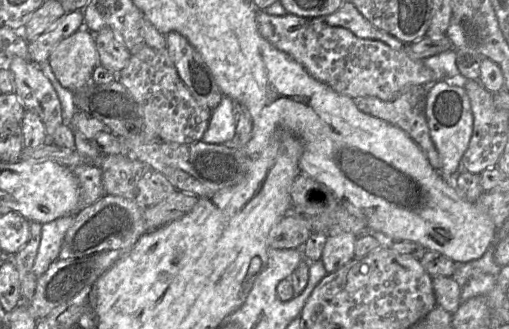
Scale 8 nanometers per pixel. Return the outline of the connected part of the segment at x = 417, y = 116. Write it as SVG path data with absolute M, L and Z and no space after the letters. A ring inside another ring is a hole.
M413 85L403 91L397 98L391 101L384 101L377 97L365 96L355 98L357 107L364 113L397 126L405 131L411 139L421 148L427 157L430 165L437 171L441 169L439 154L429 134L427 119L425 116L425 107L427 99L427 89L429 86Z

